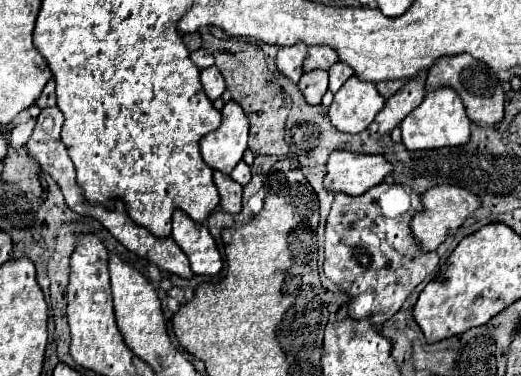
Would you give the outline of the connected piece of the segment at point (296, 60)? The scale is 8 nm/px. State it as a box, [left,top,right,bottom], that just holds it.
[276,43,306,83]

